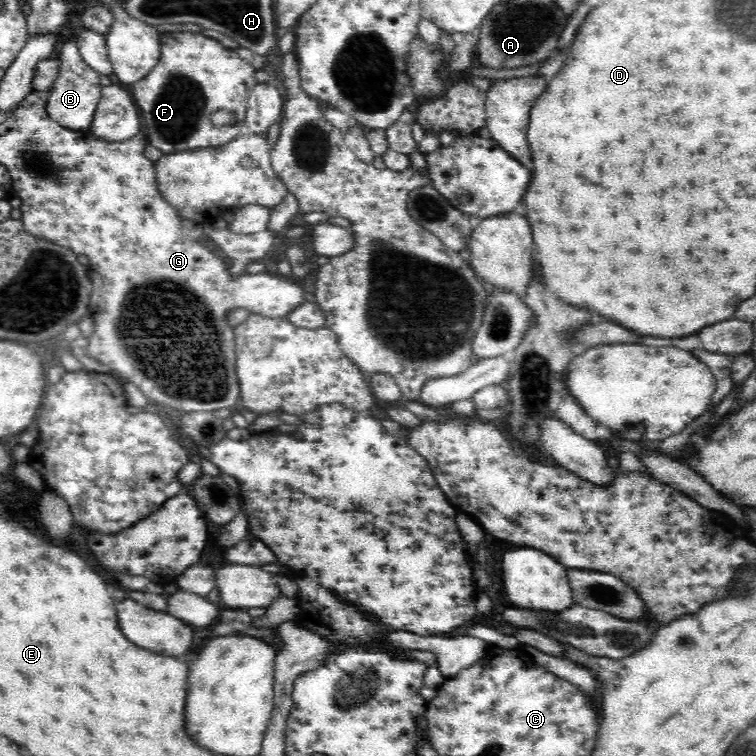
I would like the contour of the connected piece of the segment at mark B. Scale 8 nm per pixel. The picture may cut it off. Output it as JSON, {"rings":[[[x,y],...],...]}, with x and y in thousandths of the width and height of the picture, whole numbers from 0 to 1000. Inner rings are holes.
{"rings":[[[98,49],[87,53],[79,66],[77,79],[79,81],[79,95],[75,97],[75,106],[71,107],[69,116],[65,119],[60,146],[63,147],[66,157],[73,159],[93,173],[104,176],[110,171],[116,171],[119,164],[124,161],[124,151],[127,151],[134,131],[134,98],[124,93],[124,89],[111,82]]]}

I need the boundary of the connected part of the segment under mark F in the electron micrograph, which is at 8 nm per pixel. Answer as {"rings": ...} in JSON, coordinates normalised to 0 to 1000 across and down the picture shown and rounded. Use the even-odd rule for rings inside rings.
{"rings":[[[233,41],[214,44],[212,48],[212,77],[209,85],[194,101],[175,114],[175,128],[188,146],[190,164],[196,167],[193,175],[198,190],[210,196],[216,204],[231,201],[294,194],[315,179],[327,175],[323,167],[325,140],[332,119],[340,112],[336,87],[320,78],[312,66],[290,57],[279,45],[272,42],[251,44],[251,41]],[[288,146],[304,148],[303,163],[286,167],[280,161],[280,151]]]}

